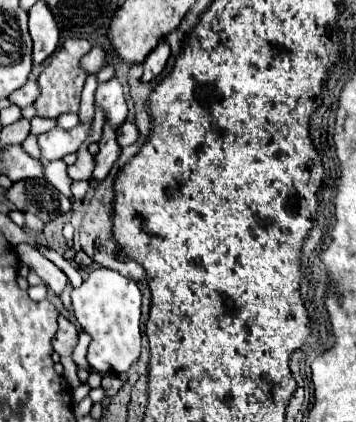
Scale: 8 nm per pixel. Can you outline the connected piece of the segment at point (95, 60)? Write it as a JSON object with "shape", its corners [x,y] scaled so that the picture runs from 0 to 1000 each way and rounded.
{"shape":[[[258,111],[253,126],[242,126],[242,135],[230,135],[230,164],[242,164],[247,173],[275,173],[292,154],[292,116],[287,111]]]}

